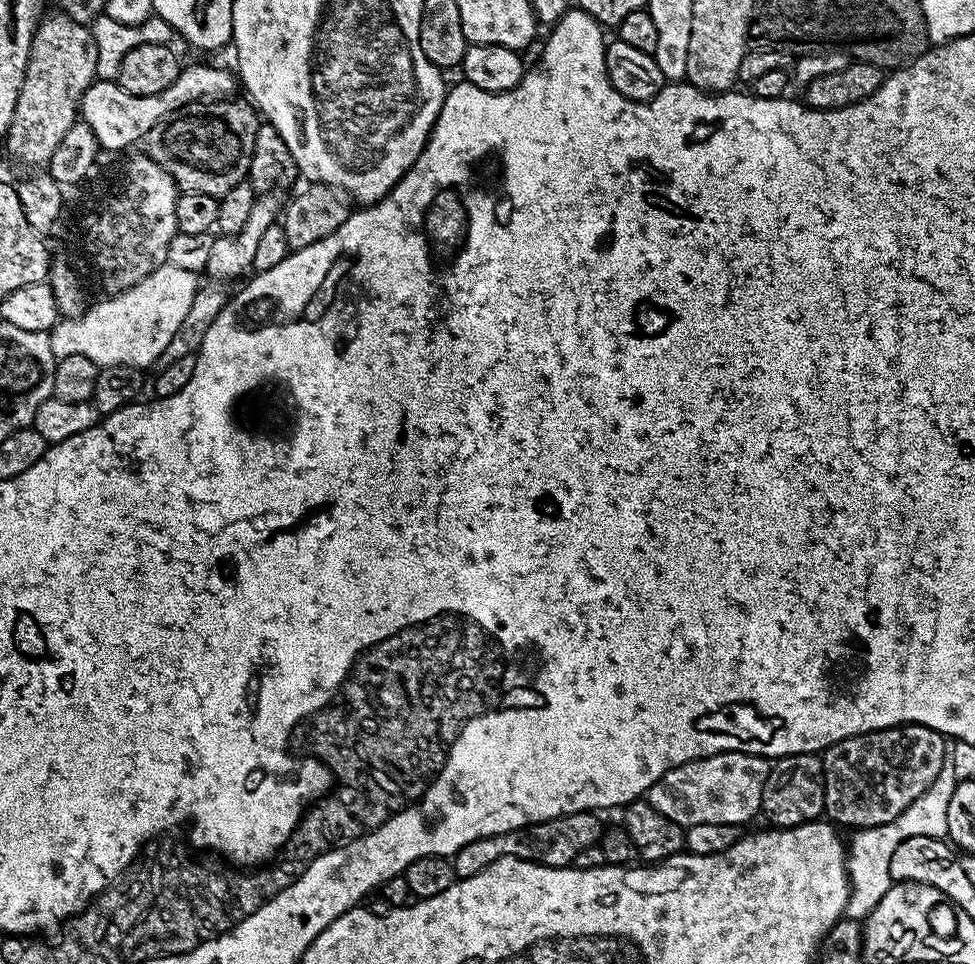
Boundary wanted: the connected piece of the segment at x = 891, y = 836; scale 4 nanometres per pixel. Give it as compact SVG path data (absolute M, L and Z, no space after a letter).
M946 762L934 778L934 782L919 796L913 804L894 822L886 822L882 826L873 828L862 828L855 833L856 836L846 848L846 865L848 867L848 882L850 891L848 893L848 904L844 907L844 916L849 920L863 921L872 912L876 903L886 894L886 890L893 884L890 874L890 858L894 850L906 838L934 838L944 840L948 834L948 823L946 822L946 809L950 806L950 794L954 794L958 783L956 768L952 762Z

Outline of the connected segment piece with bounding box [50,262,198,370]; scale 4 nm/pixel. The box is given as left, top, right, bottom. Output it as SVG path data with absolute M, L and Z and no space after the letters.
M167 262L155 268L142 282L125 292L109 295L96 305L85 307L78 316L61 319L50 333L50 346L57 360L70 354L86 354L90 362L106 366L134 366L144 370L155 365L158 354L166 350L170 338L178 334L196 297L197 273L178 270Z

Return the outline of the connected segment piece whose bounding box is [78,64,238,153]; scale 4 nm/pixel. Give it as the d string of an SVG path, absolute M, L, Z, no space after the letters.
M192 64L181 67L178 78L162 94L157 96L139 96L122 90L115 80L93 80L80 99L79 119L98 138L105 153L120 152L131 144L139 145L152 127L160 120L167 120L171 112L177 112L188 104L199 104L210 100L232 98L238 92L238 76L235 71L227 72L224 68L215 68L212 64Z

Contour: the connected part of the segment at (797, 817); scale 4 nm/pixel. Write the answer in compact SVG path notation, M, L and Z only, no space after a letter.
M803 752L781 756L769 767L768 777L762 786L760 812L777 828L793 828L819 821L824 816L824 762L817 753Z

